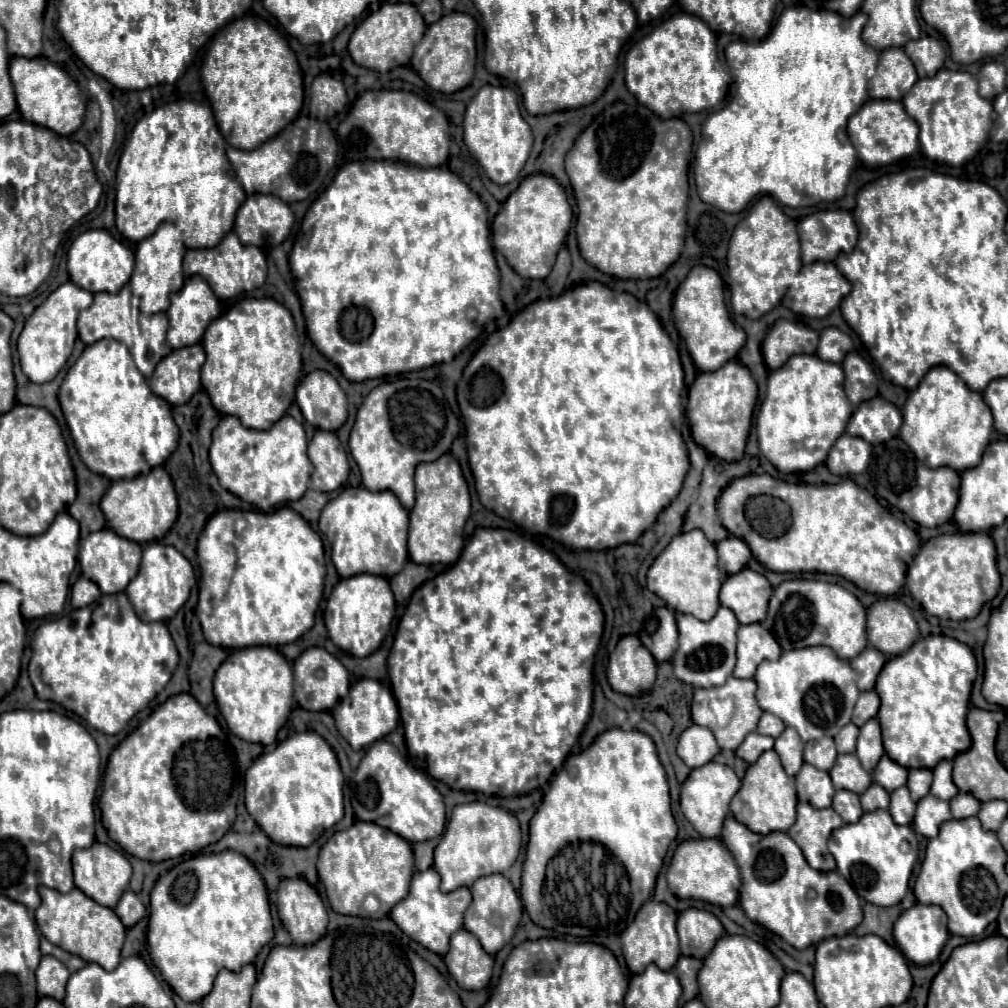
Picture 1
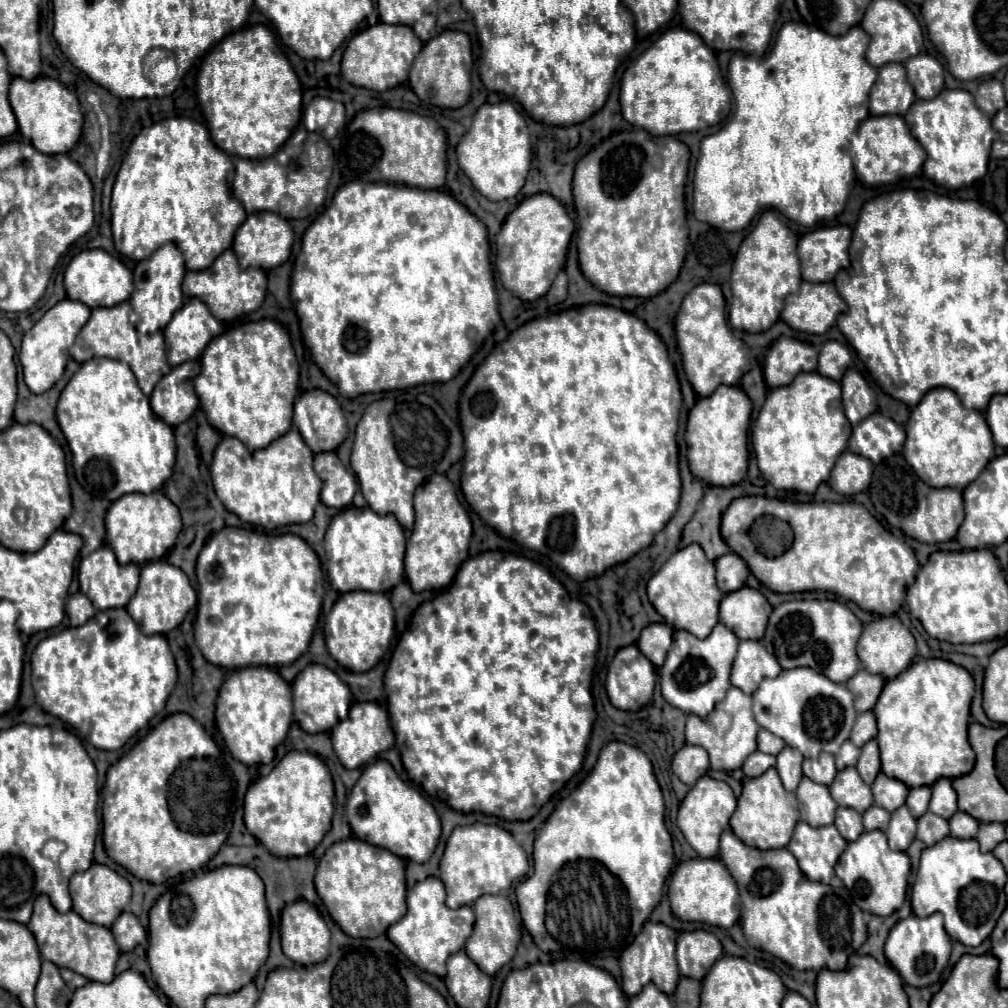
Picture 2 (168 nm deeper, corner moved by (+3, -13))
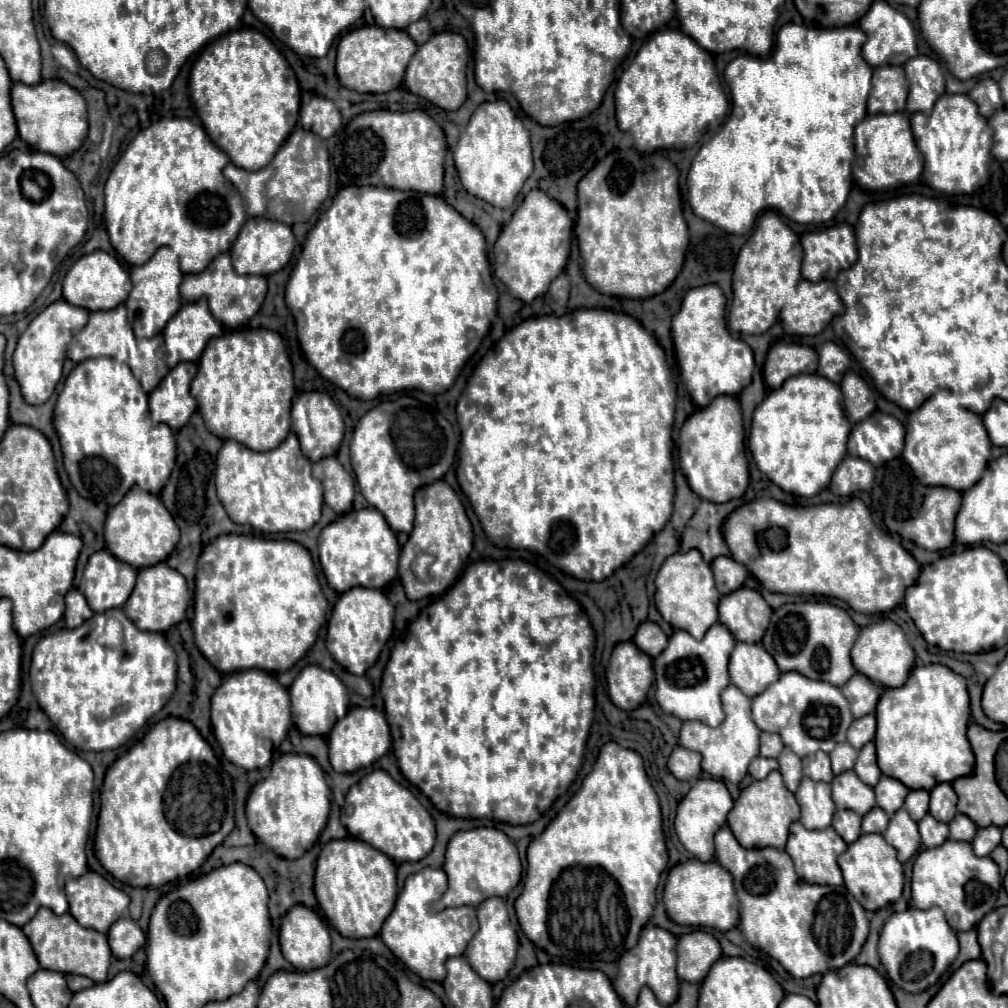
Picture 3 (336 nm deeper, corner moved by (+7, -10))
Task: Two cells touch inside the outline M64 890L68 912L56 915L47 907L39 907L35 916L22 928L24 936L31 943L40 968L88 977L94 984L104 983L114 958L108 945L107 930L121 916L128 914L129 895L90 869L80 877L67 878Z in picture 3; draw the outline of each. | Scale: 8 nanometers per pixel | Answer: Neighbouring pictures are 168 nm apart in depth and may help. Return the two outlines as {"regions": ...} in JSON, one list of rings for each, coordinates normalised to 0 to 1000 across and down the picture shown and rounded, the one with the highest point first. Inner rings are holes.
{"regions":[[[[87,862],[79,870],[66,871],[63,883],[68,898],[67,905],[82,920],[89,920],[94,924],[106,927],[106,923],[114,917],[114,914],[127,907],[128,888],[92,863]]],[[[39,900],[22,924],[31,936],[40,960],[87,969],[93,976],[103,975],[107,971],[106,964],[113,947],[107,938],[105,926],[82,920],[68,905],[56,908],[47,900]]]]}

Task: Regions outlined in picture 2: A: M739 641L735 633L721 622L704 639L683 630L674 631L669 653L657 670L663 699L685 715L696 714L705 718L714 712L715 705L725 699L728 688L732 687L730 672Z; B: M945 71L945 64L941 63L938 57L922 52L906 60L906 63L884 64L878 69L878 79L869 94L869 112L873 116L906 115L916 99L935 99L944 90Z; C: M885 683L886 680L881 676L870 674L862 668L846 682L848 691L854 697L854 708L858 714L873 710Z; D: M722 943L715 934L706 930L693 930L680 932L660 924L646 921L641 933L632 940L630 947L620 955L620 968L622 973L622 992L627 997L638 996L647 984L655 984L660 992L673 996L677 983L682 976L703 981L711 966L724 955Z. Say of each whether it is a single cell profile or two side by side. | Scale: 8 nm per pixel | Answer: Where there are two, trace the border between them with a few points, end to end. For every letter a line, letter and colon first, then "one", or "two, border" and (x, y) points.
A: one
B: two, border (904, 63), (906, 80), (914, 91), (916, 98)
C: one
D: two, border (678, 933), (675, 942), (675, 958), (680, 976)

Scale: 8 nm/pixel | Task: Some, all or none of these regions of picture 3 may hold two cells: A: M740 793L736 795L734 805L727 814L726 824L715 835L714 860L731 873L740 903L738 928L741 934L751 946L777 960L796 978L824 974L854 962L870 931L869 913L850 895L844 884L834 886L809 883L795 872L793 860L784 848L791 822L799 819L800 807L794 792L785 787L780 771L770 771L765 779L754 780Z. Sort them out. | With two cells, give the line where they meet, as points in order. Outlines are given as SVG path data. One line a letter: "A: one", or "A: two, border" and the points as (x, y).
A: two, border (727, 823), (735, 839), (746, 848), (770, 846), (783, 849)

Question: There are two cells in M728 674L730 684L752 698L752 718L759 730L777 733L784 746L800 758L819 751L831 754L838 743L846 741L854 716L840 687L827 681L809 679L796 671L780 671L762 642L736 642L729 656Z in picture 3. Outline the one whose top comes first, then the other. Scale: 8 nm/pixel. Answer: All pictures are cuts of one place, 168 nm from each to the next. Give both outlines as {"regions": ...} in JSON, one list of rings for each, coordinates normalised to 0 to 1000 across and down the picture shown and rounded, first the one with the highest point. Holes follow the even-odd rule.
{"regions":[[[[730,637],[723,651],[724,679],[729,680],[743,692],[749,691],[761,680],[772,676],[775,667],[756,637]]],[[[790,666],[775,667],[772,676],[746,692],[746,712],[755,726],[771,727],[778,740],[794,752],[813,745],[824,748],[831,737],[839,735],[839,727],[847,715],[841,693],[833,682],[803,674]]]]}

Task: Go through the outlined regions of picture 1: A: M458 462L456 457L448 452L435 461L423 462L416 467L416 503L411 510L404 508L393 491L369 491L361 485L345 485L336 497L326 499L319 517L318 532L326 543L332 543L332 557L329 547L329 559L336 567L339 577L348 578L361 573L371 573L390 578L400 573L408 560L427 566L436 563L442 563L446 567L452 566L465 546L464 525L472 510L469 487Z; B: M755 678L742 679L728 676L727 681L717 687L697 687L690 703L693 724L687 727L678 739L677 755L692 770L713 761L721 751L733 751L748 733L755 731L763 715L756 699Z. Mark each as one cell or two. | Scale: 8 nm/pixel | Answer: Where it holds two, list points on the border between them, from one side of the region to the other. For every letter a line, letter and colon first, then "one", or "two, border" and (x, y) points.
A: two, border (409, 510), (408, 532), (406, 535), (409, 559)
B: two, border (693, 724), (706, 726), (712, 732), (721, 750)

